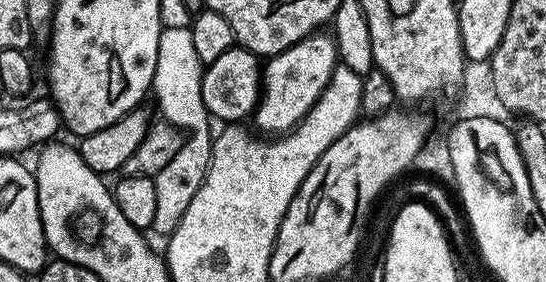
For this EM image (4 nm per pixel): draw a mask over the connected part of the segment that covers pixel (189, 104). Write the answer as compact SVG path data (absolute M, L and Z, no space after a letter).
M169 27L162 29L159 38L158 57L155 62L155 78L151 89L152 99L157 99L157 108L164 119L169 120L185 134L182 149L175 154L155 179L157 183L158 205L152 227L161 238L168 238L183 222L183 214L187 214L187 206L191 206L191 198L199 194L199 186L203 186L203 178L209 169L209 159L213 153L213 136L209 132L211 117L203 106L203 74L199 53L191 37L190 27Z

